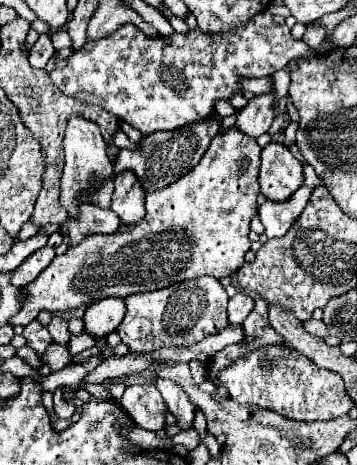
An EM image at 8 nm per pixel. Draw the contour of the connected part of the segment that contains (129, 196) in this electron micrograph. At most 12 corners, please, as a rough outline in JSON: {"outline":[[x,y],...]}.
{"outline":[[131,172],[115,176],[111,210],[121,224],[145,216],[145,192]]}

